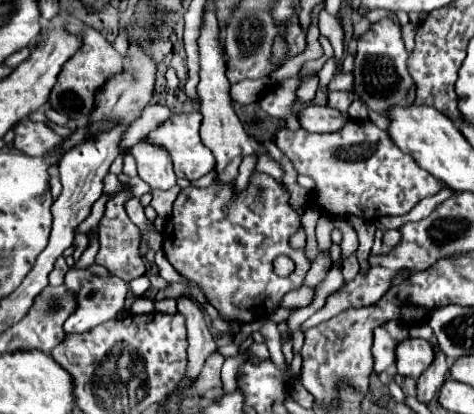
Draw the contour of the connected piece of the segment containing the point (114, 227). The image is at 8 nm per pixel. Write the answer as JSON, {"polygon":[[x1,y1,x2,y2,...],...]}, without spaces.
{"polygon":[[123,189,121,193,117,193,105,209,103,219,99,221,99,253,95,257,95,263,103,265,109,273,115,273,115,277,123,279,125,283,129,283,135,277,141,277,145,273,145,265,141,259,141,239,139,239,139,227,133,225,123,209,123,203,131,197,129,189]]}

